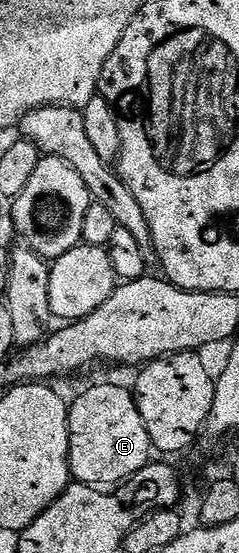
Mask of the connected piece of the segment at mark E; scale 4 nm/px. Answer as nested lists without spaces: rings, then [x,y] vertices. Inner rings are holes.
[[[94,385],[91,389],[84,390],[75,401],[71,400],[68,408],[70,410],[70,476],[77,484],[93,485],[95,487],[117,487],[132,475],[139,473],[145,465],[151,464],[152,446],[148,439],[148,431],[144,427],[144,419],[140,419],[140,411],[134,402],[134,394],[129,388],[121,389],[118,385]]]

